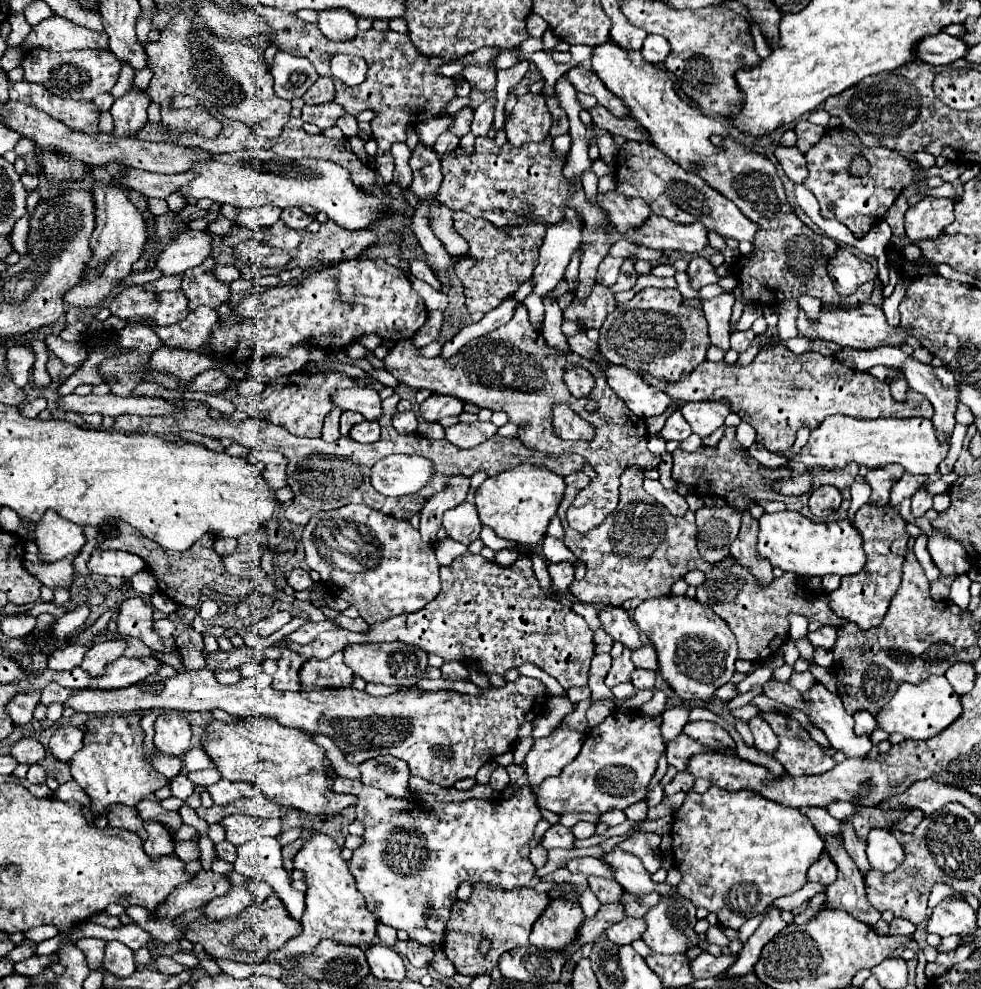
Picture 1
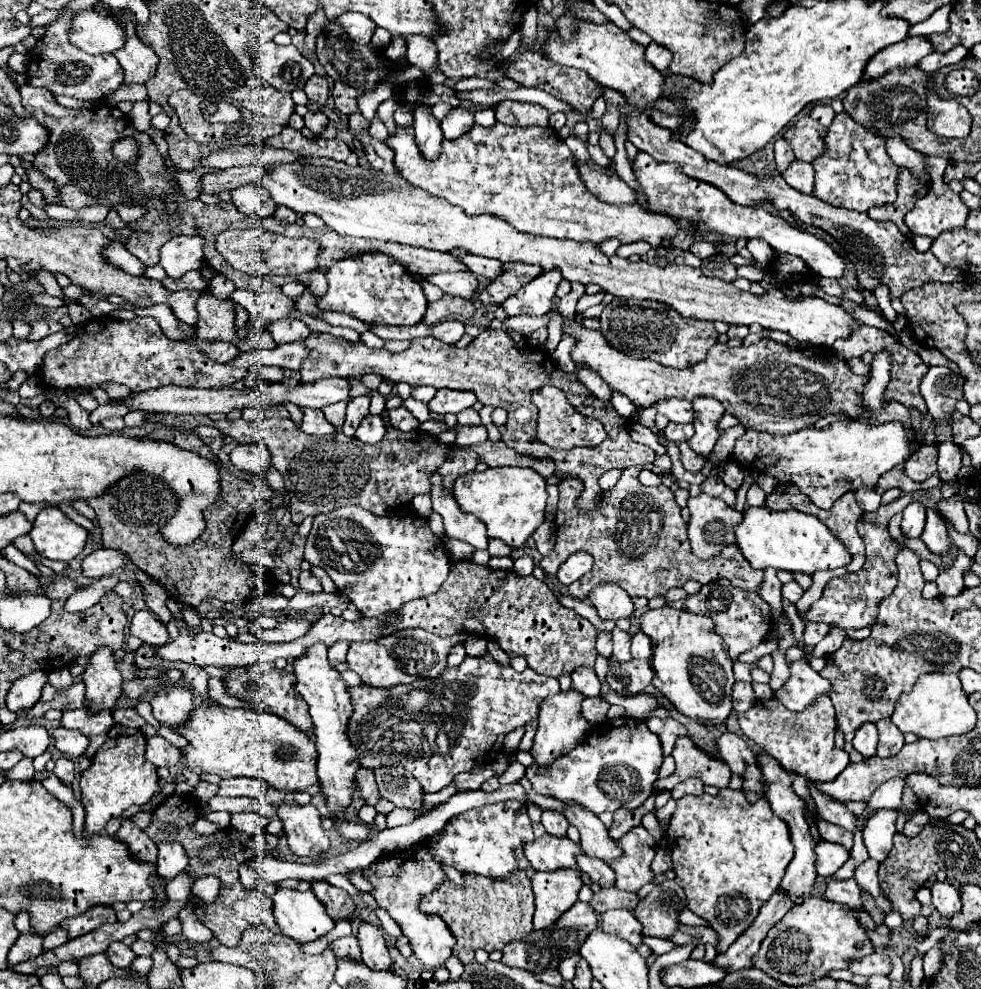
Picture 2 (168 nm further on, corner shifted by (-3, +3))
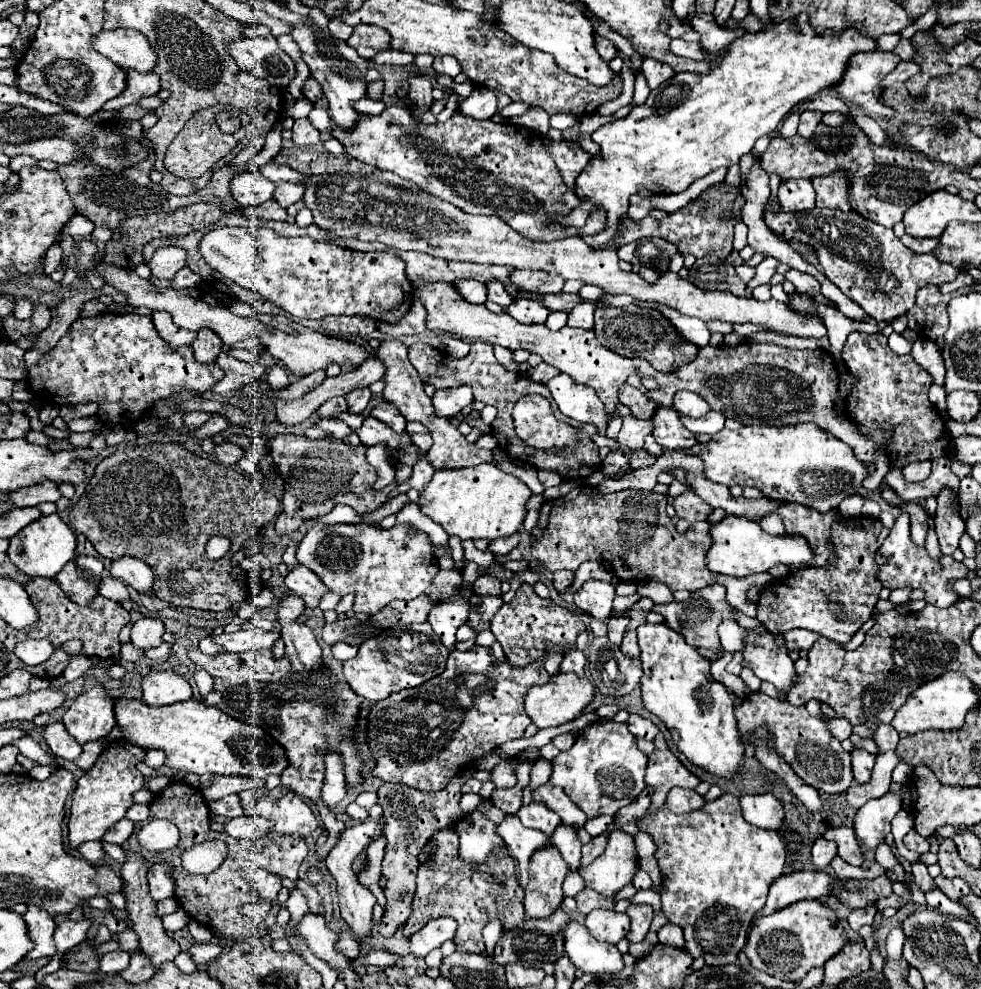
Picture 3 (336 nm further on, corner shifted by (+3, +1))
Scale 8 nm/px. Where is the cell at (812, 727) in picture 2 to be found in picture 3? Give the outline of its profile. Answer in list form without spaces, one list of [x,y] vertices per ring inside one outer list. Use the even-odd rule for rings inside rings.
[[[751,692],[739,706],[735,706],[735,718],[739,736],[745,746],[753,744],[755,728],[767,726],[773,734],[771,746],[775,746],[775,752],[795,770],[795,774],[805,784],[827,794],[839,794],[849,788],[853,780],[851,754],[841,748],[841,742],[833,738],[825,724],[819,718],[813,718],[805,706],[793,706],[789,702],[769,698],[763,692]]]

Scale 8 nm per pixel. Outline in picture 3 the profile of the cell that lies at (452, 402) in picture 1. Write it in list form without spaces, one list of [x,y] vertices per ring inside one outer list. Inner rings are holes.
[[[459,386],[459,388],[447,388],[447,390],[437,390],[433,396],[433,406],[435,414],[449,418],[457,416],[465,406],[473,404],[473,392],[469,386]]]

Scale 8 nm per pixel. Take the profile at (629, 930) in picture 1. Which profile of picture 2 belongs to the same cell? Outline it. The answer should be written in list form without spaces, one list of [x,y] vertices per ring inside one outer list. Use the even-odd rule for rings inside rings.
[[[607,910],[601,914],[601,930],[607,934],[617,934],[633,946],[641,944],[641,924],[627,910]]]

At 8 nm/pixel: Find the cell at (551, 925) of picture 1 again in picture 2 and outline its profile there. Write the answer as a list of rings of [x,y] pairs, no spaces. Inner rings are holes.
[[[559,868],[553,872],[535,872],[531,876],[531,888],[535,894],[535,930],[547,928],[567,912],[575,902],[583,886],[581,872],[577,868]]]

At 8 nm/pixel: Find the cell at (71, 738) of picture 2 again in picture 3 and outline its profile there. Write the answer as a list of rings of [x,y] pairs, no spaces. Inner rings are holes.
[[[61,722],[47,724],[43,736],[53,754],[63,760],[75,760],[81,754],[81,744],[77,744],[77,740],[73,740],[73,736],[65,732],[65,726]]]

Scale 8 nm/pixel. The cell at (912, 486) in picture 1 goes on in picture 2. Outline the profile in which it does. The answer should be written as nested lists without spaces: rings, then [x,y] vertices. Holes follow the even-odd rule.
[[[923,444],[917,454],[905,462],[905,474],[915,480],[923,482],[937,470],[937,448],[931,444]]]

